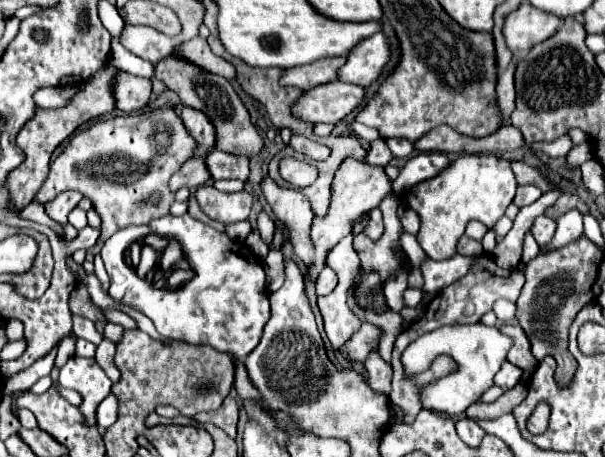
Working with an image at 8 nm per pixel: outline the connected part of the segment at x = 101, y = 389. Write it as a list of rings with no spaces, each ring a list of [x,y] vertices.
[[[70,357],[68,363],[60,369],[58,383],[66,389],[78,391],[84,397],[80,411],[84,413],[88,425],[96,425],[96,407],[110,395],[112,387],[112,381],[98,367],[96,359]]]

